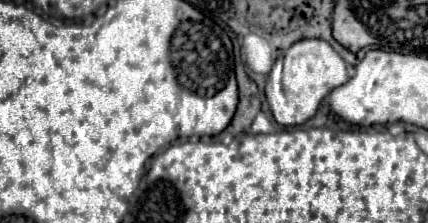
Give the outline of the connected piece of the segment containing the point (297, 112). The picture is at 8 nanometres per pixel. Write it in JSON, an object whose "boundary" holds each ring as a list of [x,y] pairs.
{"boundary":[[[298,40],[284,52],[283,62],[276,60],[264,92],[274,120],[282,126],[298,126],[312,118],[326,94],[346,80],[346,64],[326,40]]]}

